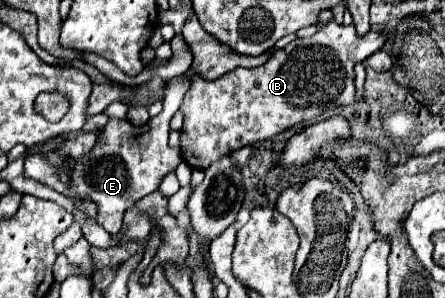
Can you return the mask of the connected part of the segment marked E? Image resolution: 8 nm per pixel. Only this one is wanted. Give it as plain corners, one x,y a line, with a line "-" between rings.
187,74
175,78
163,98
161,114
149,118
147,124
135,126
129,120
111,118
103,126
103,136
91,154
71,162
71,180
73,188
67,190
69,196
87,196
99,204
99,224
109,232
117,234
123,226
123,214
127,208
135,206
143,196
157,190
161,176
173,172
181,162
181,152
167,144
169,138
169,120
179,110
185,92
189,90

